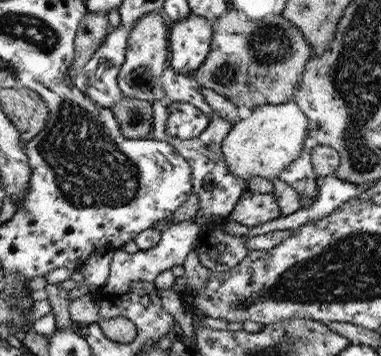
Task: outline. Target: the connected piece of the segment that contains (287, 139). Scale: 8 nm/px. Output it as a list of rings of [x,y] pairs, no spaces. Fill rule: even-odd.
[[[295,101],[259,105],[252,109],[250,117],[237,121],[223,139],[221,150],[229,173],[246,181],[247,187],[249,179],[255,175],[270,180],[274,186],[272,195],[276,198],[282,216],[291,215],[301,209],[296,190],[278,178],[278,174],[300,157],[308,124],[308,118]]]

